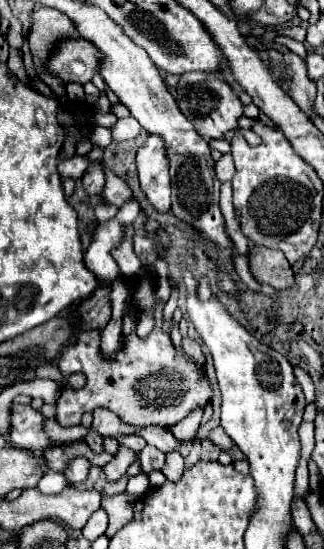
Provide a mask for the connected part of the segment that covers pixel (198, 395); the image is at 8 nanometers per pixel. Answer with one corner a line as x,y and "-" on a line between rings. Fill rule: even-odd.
144,272
142,278
136,276
136,278
128,280
128,284
132,288
134,306
140,312
152,310
156,326
154,326
154,330
146,338
140,338
136,332
128,334
124,338
120,350
116,352
116,356
112,360
106,360
102,356
102,350
100,350
100,330
82,330
80,314
74,314
74,316
68,318
70,326
74,328
76,342
74,342
74,346
70,344
70,346
64,348
64,352
62,352
60,360
58,360
58,366
60,366
62,376
70,376
74,372
82,372
88,382
80,390
72,390
68,384
62,386
62,392
58,396
58,400
56,400
56,420
60,422
60,426
78,426
82,422
82,414
84,412
90,412
96,406
102,406
102,408
112,410
124,424
130,424
130,426
140,426
140,428
142,426
172,428
182,418
186,418
192,410
196,410
196,408
204,410
212,402
212,386
210,386
210,382
206,378
206,356
200,350
200,344
194,338
184,336
182,338
182,350
176,350
172,340
170,340
170,336
166,336
164,330
162,330
162,306
156,306
156,282
154,282
154,276
150,272

